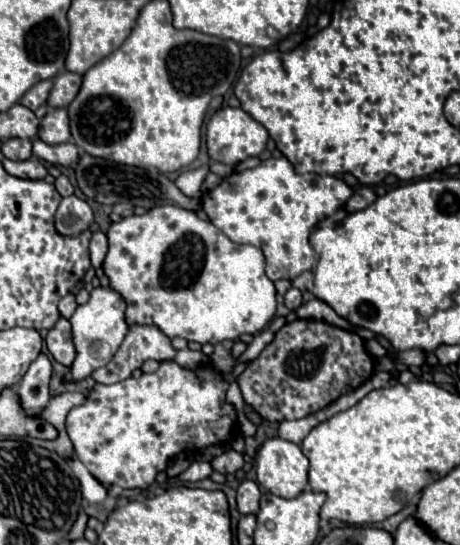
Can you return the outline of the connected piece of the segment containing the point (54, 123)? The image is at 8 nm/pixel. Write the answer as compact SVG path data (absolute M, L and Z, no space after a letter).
M66 108L48 110L48 114L42 118L38 128L38 138L50 146L62 144L70 140L70 126L68 126L68 112Z

